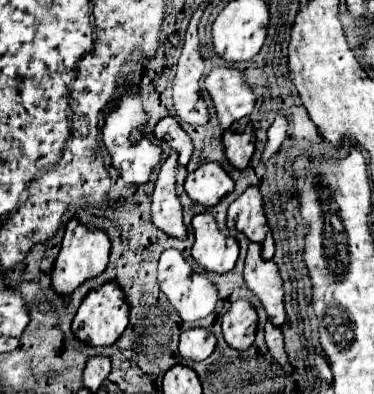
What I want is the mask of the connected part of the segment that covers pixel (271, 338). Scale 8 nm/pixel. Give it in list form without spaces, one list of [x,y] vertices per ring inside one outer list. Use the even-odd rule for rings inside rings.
[[[268,321],[264,333],[266,333],[266,345],[268,345],[272,357],[276,357],[276,361],[280,361],[280,365],[284,365],[286,373],[292,373],[292,365],[290,365],[286,349],[284,349],[282,327],[276,327],[276,325],[272,325],[272,321]]]

